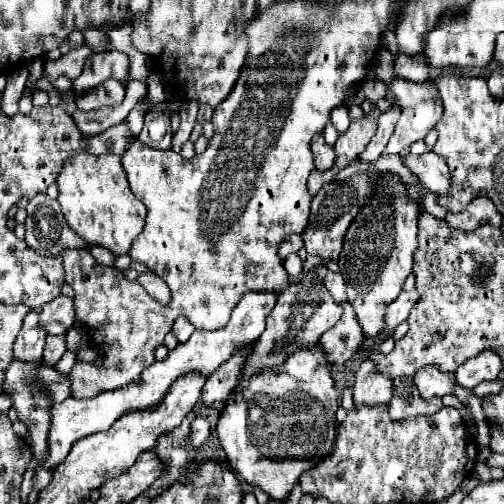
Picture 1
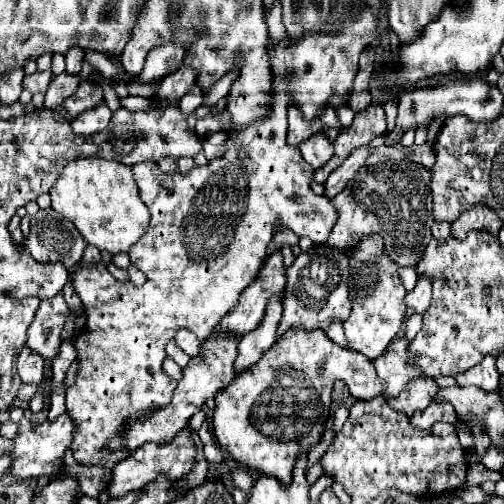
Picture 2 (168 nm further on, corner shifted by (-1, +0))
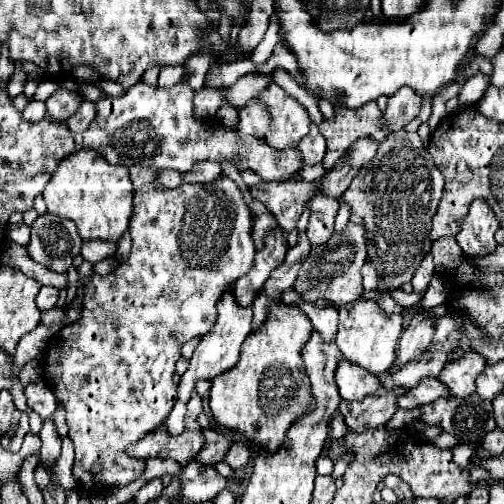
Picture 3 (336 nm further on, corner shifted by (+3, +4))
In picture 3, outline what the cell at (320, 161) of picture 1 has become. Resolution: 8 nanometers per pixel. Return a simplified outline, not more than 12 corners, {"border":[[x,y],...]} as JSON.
{"border":[[315,123],[299,141],[303,161],[317,165],[325,155],[325,139]]}

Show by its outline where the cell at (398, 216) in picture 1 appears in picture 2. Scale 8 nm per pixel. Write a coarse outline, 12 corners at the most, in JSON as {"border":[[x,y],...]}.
{"border":[[381,235],[349,253],[351,349],[371,361],[403,327],[401,267]]}

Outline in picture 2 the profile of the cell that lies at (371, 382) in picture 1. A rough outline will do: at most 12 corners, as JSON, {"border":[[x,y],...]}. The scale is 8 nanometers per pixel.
{"border":[[395,339],[373,361],[385,383],[395,397],[423,373],[407,361],[407,339]]}

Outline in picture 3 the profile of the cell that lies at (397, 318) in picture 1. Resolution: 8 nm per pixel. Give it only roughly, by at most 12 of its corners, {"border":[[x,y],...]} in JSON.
{"border":[[431,253],[411,279],[415,293],[423,295],[435,275]]}

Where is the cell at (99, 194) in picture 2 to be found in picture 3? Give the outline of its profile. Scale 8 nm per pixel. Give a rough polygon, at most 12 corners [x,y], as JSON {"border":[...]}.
{"border":[[91,149],[59,163],[47,211],[83,241],[117,243],[129,227],[125,165]]}

